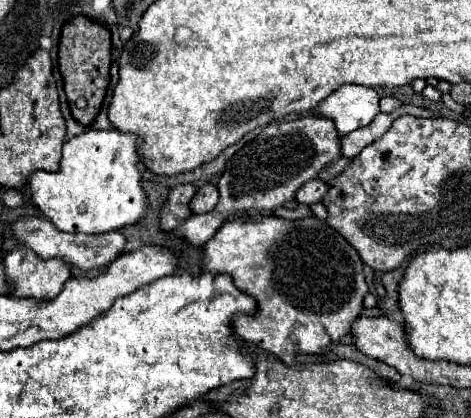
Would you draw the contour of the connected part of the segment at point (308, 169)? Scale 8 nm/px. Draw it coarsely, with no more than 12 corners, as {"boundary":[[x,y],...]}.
{"boundary":[[334,120],[268,124],[226,162],[202,246],[236,212],[272,212],[338,158]]}

